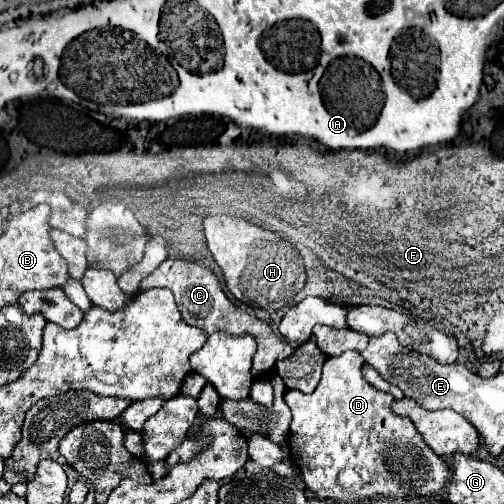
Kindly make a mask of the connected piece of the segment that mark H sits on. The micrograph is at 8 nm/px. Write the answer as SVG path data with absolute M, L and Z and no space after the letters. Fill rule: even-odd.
M208 216L204 220L208 248L224 272L226 286L244 304L264 310L288 308L306 284L304 260L296 246L272 230L236 216Z

